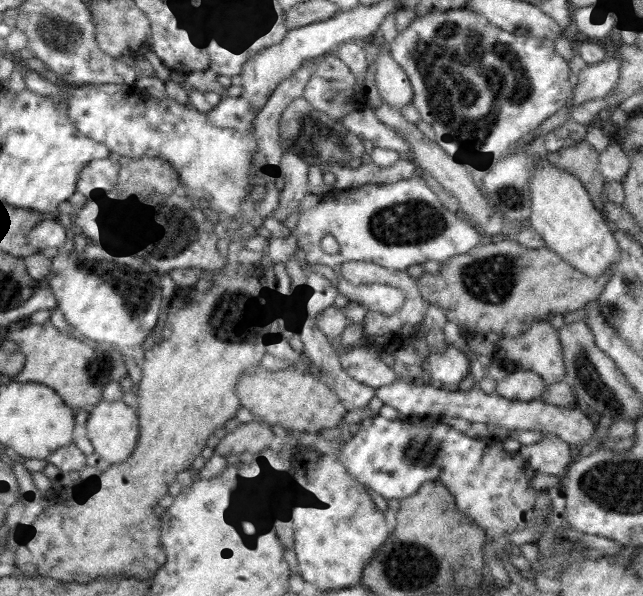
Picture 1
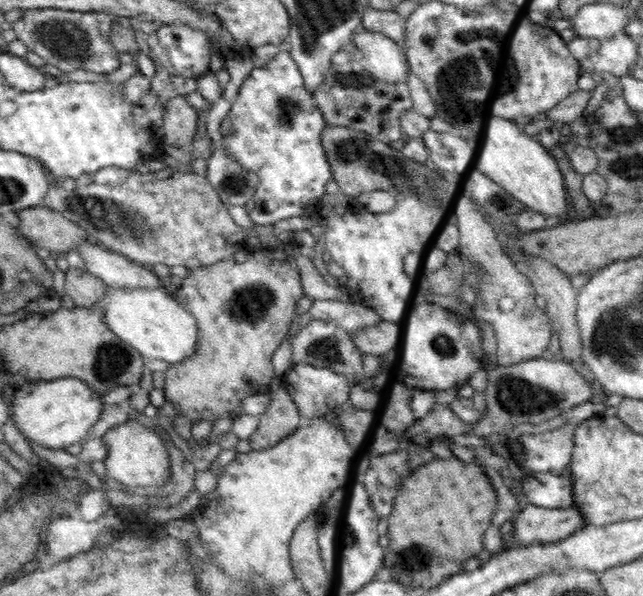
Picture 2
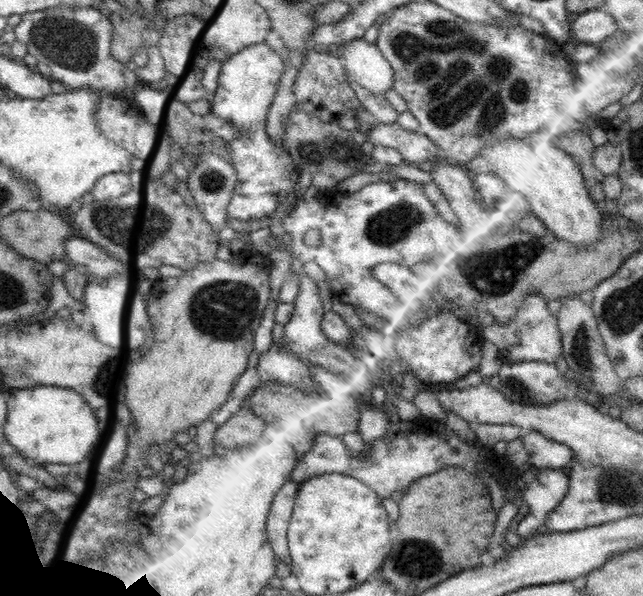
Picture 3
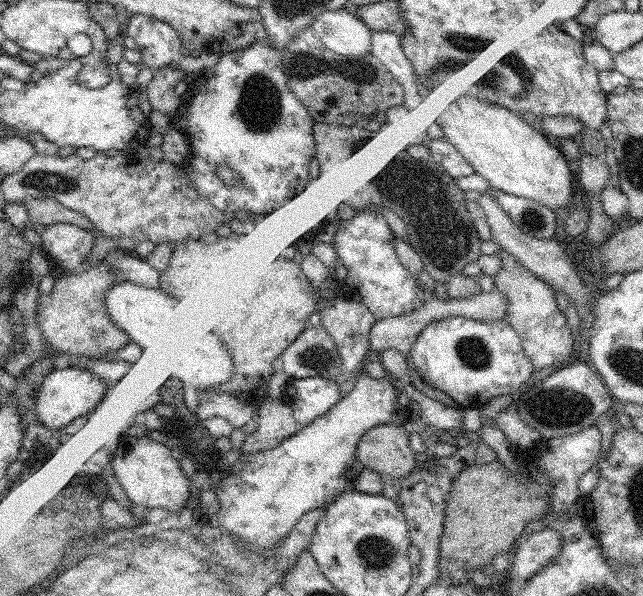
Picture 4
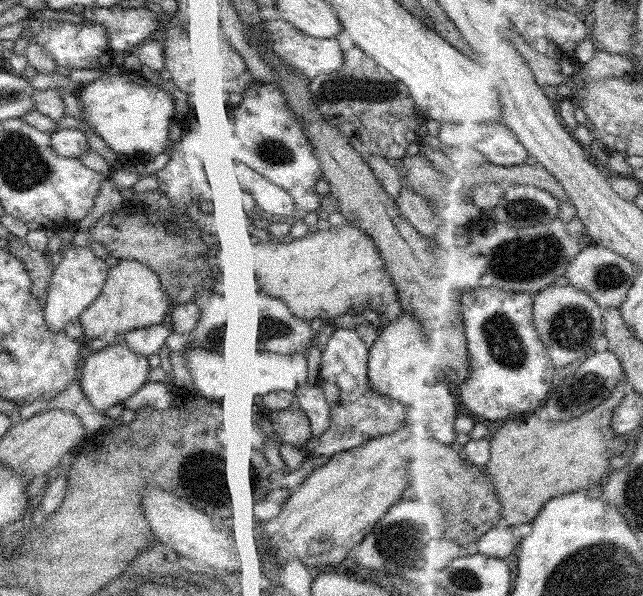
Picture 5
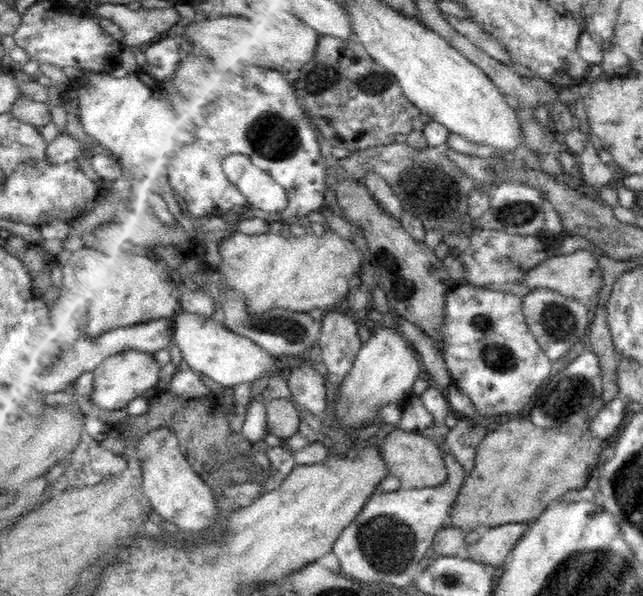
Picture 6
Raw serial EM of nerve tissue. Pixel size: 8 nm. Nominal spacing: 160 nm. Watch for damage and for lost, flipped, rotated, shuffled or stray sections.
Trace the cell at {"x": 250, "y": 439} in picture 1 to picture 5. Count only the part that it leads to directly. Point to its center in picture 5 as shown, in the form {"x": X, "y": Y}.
{"x": 292, "y": 426}

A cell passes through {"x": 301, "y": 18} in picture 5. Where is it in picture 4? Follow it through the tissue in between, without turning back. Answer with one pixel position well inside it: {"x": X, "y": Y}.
{"x": 345, "y": 35}

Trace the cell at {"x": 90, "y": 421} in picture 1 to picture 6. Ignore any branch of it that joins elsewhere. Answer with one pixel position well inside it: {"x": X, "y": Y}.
{"x": 174, "y": 492}

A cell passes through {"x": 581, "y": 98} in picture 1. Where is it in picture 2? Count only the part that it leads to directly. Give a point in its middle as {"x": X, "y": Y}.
{"x": 617, "y": 56}

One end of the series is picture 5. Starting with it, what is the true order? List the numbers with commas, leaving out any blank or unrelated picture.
5, 6, 4, 2, 3, 1

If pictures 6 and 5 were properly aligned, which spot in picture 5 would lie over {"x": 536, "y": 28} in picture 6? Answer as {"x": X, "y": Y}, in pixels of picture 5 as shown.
{"x": 544, "y": 28}

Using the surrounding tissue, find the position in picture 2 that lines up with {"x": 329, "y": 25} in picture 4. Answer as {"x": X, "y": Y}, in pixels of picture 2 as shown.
{"x": 352, "y": 40}

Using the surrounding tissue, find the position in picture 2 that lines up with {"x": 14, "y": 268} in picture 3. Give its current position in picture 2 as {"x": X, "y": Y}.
{"x": 9, "y": 261}

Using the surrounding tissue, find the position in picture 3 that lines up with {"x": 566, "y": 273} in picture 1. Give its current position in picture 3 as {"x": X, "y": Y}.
{"x": 566, "y": 268}

